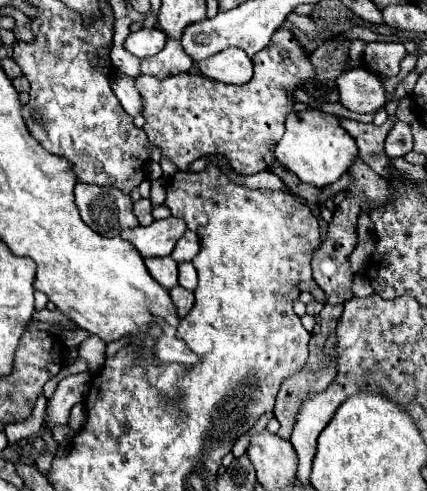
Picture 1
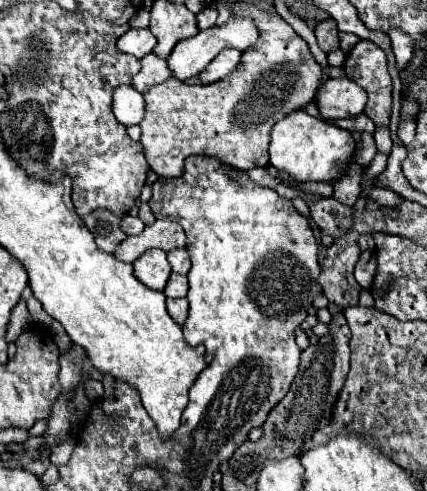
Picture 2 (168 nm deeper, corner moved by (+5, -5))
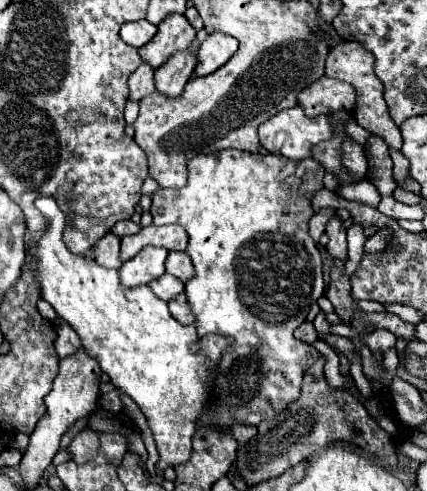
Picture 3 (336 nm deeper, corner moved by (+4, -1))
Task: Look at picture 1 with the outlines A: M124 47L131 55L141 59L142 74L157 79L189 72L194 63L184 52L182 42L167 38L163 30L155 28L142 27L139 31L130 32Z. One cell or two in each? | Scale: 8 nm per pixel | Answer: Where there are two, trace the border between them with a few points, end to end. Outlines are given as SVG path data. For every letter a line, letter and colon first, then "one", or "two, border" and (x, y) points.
A: two, border (167, 38), (165, 44), (158, 52), (141, 60)

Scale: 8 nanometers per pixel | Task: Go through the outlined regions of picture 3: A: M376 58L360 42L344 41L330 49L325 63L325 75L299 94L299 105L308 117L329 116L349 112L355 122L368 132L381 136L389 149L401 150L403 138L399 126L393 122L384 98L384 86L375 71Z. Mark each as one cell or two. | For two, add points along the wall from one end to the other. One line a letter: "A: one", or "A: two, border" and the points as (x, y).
A: two, border (324, 75), (342, 79), (353, 88), (356, 100), (352, 113)

